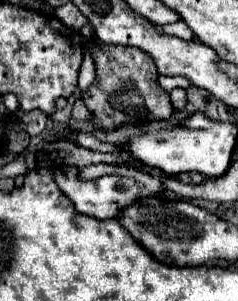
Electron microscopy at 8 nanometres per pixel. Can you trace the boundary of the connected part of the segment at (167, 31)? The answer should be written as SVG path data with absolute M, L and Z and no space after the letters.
M174 22L174 24L168 24L168 26L156 26L156 30L164 36L176 36L176 38L182 38L182 40L194 40L192 36L192 30L182 22Z

